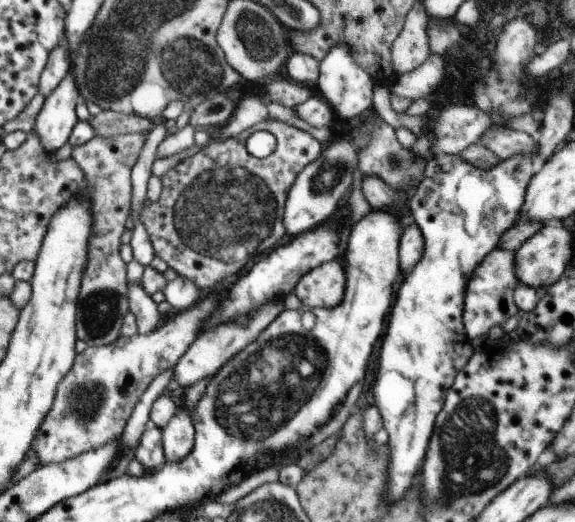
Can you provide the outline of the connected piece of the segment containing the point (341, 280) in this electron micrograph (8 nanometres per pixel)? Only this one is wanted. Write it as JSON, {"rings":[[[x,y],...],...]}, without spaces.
{"rings":[[[335,259],[322,264],[300,278],[294,293],[302,305],[310,308],[334,308],[342,302],[346,287],[345,268]]]}

